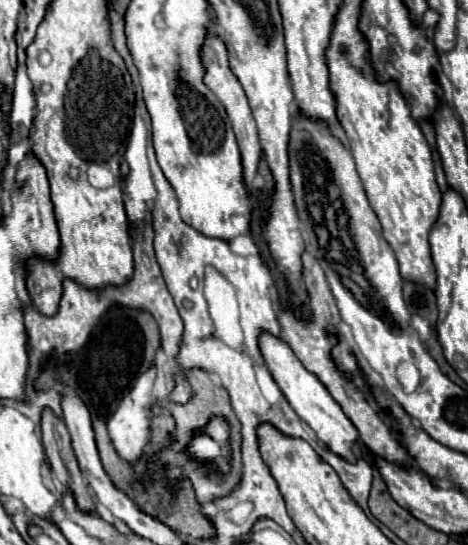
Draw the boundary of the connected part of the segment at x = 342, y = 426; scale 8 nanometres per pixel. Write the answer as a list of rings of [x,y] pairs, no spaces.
[[[259,333],[257,337],[259,341],[259,349],[261,349],[261,355],[265,359],[265,365],[267,369],[271,371],[277,387],[281,389],[283,397],[287,399],[287,403],[291,405],[291,409],[299,415],[301,421],[305,421],[313,433],[317,435],[317,439],[321,443],[325,443],[335,455],[343,457],[345,461],[349,463],[355,463],[357,457],[355,457],[355,451],[353,447],[357,445],[359,441],[359,433],[357,433],[357,427],[351,423],[351,419],[343,413],[341,405],[331,397],[331,393],[327,391],[327,387],[319,381],[319,377],[311,371],[307,371],[301,361],[295,357],[293,349],[281,339],[281,337],[275,337],[271,333]]]

